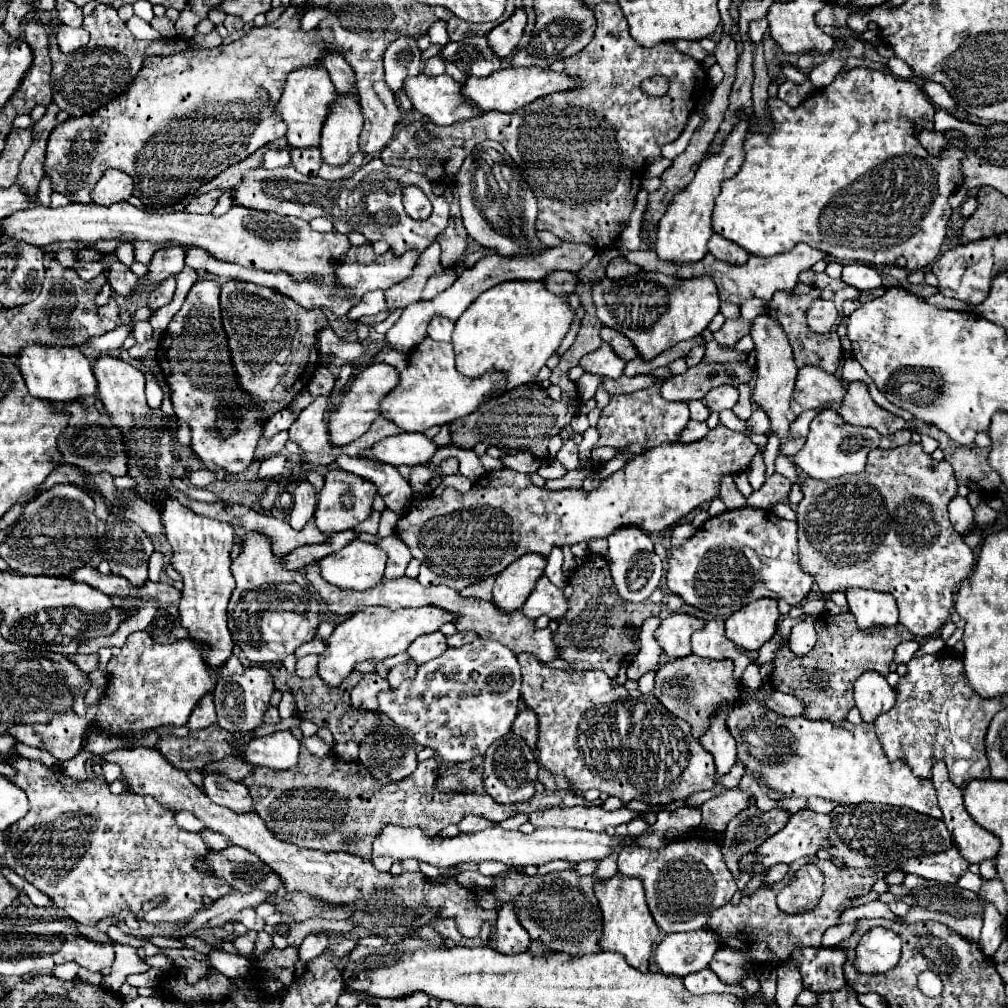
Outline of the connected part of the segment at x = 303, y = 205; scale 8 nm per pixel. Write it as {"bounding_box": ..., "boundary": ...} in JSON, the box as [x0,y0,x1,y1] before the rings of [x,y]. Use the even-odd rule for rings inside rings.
{"bounding_box":[232,157,448,257],"boundary":[[[378,157],[362,165],[352,177],[338,179],[338,181],[326,181],[320,177],[306,177],[298,173],[292,165],[276,167],[276,169],[264,169],[262,165],[256,169],[250,169],[242,175],[242,181],[232,187],[232,203],[256,211],[274,211],[280,215],[300,217],[304,221],[310,221],[314,217],[326,217],[332,221],[334,229],[340,233],[360,231],[370,243],[386,239],[390,243],[390,249],[396,257],[404,255],[404,251],[416,249],[416,253],[422,253],[426,247],[432,245],[436,235],[440,235],[448,225],[448,203],[444,197],[432,193],[432,183],[426,183],[428,179],[420,173],[412,173],[404,167],[392,167],[384,165]],[[410,181],[412,185],[418,185],[434,203],[434,211],[426,221],[414,221],[406,215],[402,205],[402,187]]]}

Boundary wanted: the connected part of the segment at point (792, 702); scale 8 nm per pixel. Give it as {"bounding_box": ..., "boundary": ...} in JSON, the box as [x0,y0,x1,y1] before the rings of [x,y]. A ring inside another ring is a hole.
{"bounding_box":[766,691,804,717],"boundary":[[[774,691],[766,701],[766,707],[770,707],[772,711],[784,715],[784,717],[798,717],[804,715],[804,703],[792,695],[782,695],[778,691]]]}

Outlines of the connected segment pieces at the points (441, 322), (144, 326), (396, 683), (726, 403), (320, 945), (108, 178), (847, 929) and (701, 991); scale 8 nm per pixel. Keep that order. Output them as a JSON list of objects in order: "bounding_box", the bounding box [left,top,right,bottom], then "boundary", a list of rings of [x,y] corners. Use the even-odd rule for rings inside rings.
[{"bounding_box":[428,317,454,341],"boundary":[[[436,317],[428,325],[428,337],[434,341],[450,341],[452,331],[454,331],[454,321],[444,317]]]},{"bounding_box":[132,321,152,343],"boundary":[[[136,321],[132,325],[132,335],[136,339],[136,343],[144,343],[148,339],[152,339],[152,327],[150,321]]]},{"bounding_box":[388,661,416,687],"boundary":[[[414,661],[396,665],[396,667],[392,667],[392,671],[388,675],[388,683],[390,683],[390,687],[400,687],[400,683],[404,679],[410,679],[414,673],[416,673],[416,663]]]},{"bounding_box":[704,385,738,411],"boundary":[[[722,385],[712,389],[706,397],[704,403],[712,409],[712,411],[722,411],[722,409],[732,409],[738,401],[738,389],[732,385]]]},{"bounding_box":[300,935,342,963],"boundary":[[[308,935],[308,937],[302,941],[302,945],[300,945],[300,961],[308,963],[308,961],[316,959],[328,945],[334,945],[334,943],[338,943],[338,941],[342,941],[342,937],[328,939],[328,937],[324,937],[324,935]]]},{"bounding_box":[92,169,134,207],"boundary":[[[108,169],[104,175],[98,179],[96,187],[92,189],[92,201],[96,205],[110,207],[112,203],[126,201],[132,195],[134,181],[130,175],[118,171],[118,169]]]},{"bounding_box":[823,922,857,947],"boundary":[[[857,922],[845,923],[830,927],[827,929],[827,933],[823,937],[823,947],[834,947],[840,944],[842,941],[848,939],[855,930]]]},{"bounding_box":[684,969,746,999],"boundary":[[[702,969],[698,973],[692,973],[692,975],[686,975],[684,977],[684,987],[696,995],[706,995],[706,993],[734,993],[738,995],[740,999],[746,995],[744,989],[740,985],[734,985],[734,987],[728,987],[724,985],[710,969]]]}]

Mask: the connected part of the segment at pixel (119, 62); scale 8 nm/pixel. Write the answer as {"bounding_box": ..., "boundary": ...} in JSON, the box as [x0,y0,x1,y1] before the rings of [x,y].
{"bounding_box":[50,5,168,117],"boundary":[[[96,5],[90,15],[84,17],[84,29],[90,33],[90,43],[74,53],[62,53],[56,49],[54,33],[50,33],[50,59],[52,59],[52,95],[54,103],[68,111],[72,117],[92,113],[104,103],[120,95],[132,79],[138,75],[144,57],[168,55],[166,41],[138,41],[128,27],[118,19],[116,9],[108,5]]]}

